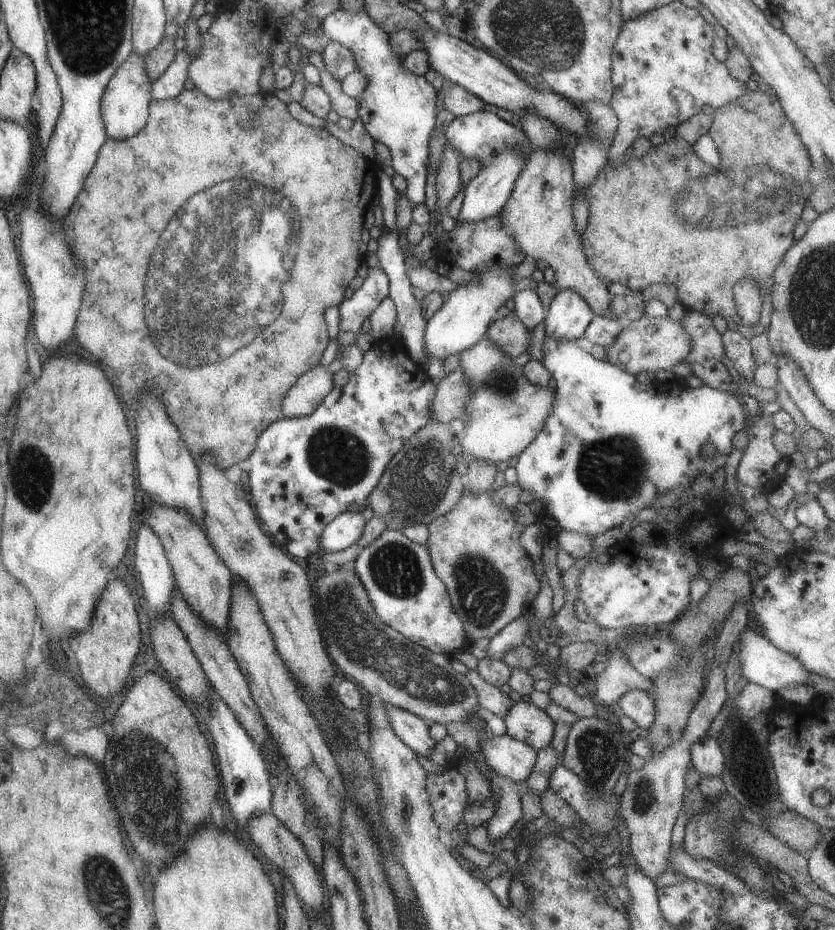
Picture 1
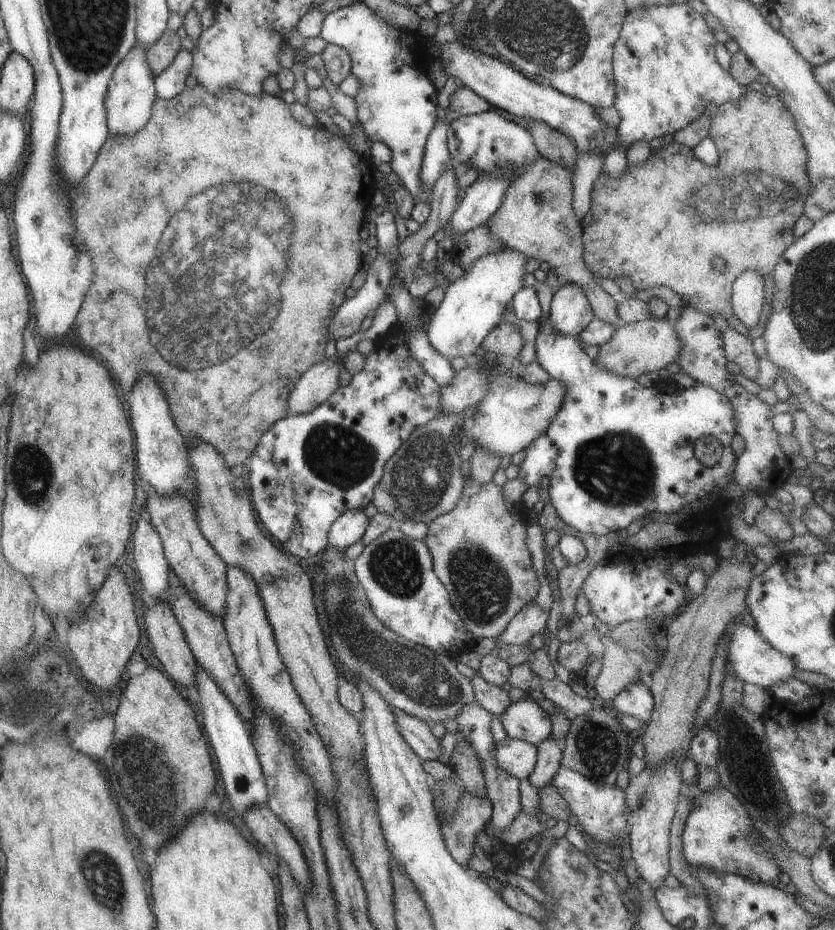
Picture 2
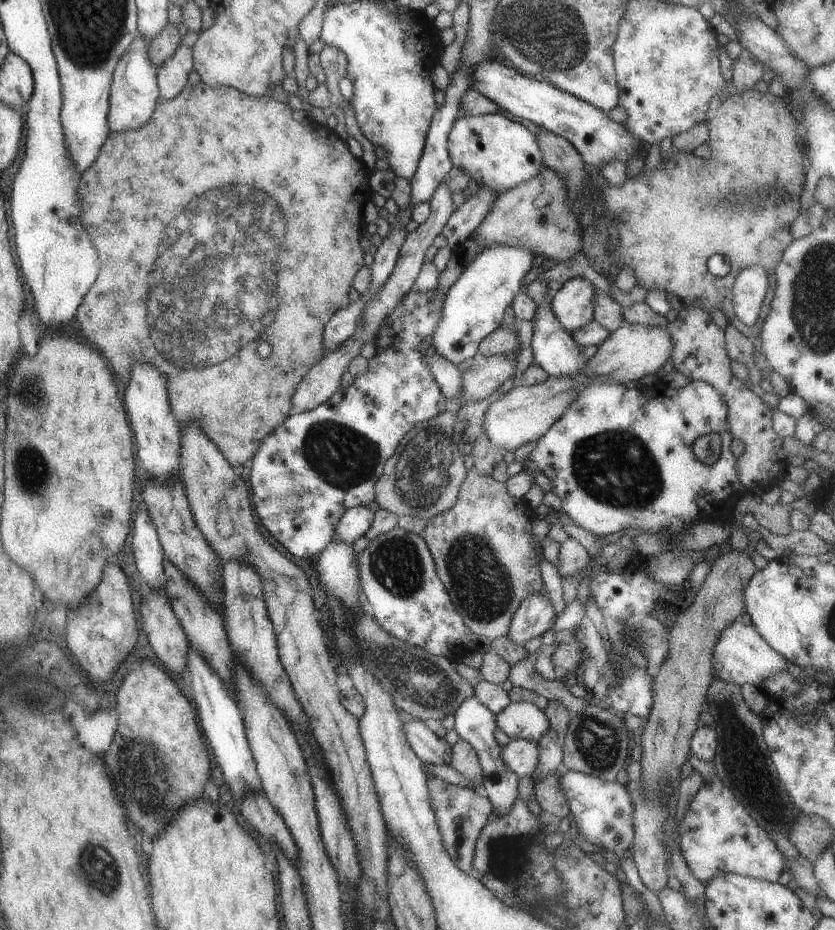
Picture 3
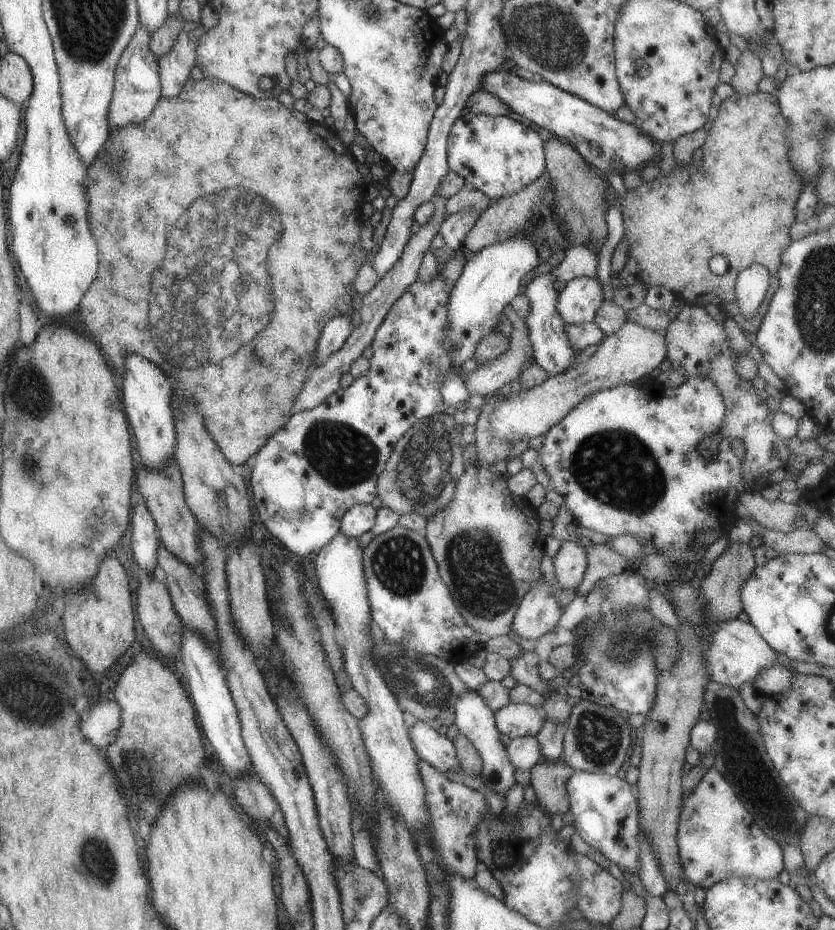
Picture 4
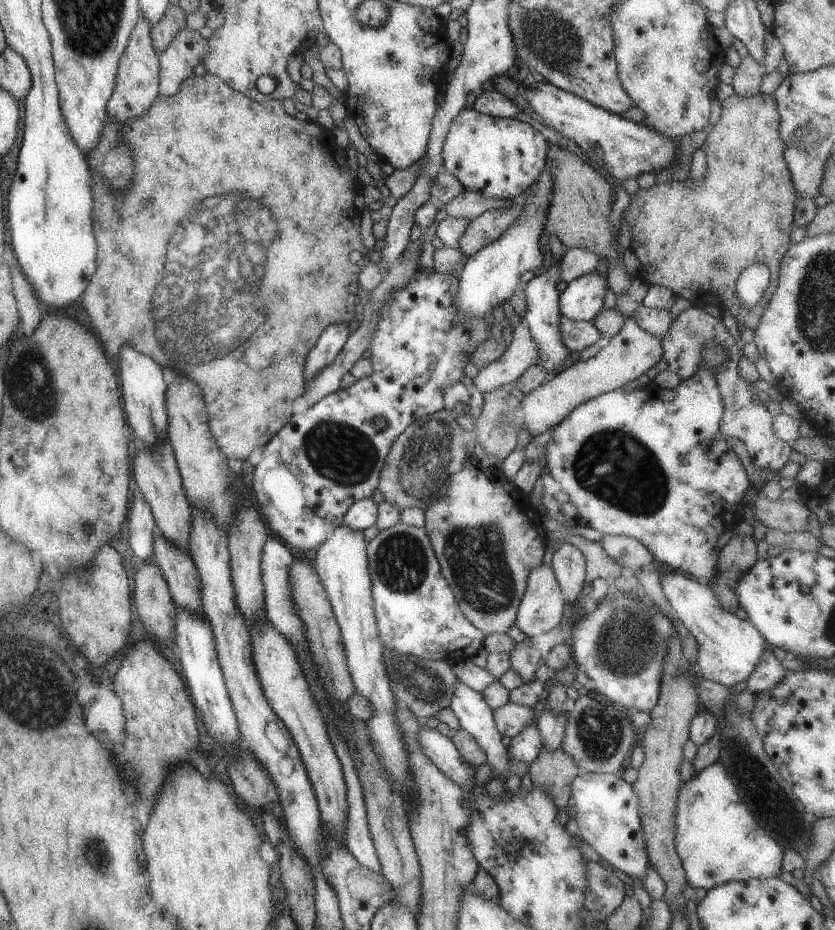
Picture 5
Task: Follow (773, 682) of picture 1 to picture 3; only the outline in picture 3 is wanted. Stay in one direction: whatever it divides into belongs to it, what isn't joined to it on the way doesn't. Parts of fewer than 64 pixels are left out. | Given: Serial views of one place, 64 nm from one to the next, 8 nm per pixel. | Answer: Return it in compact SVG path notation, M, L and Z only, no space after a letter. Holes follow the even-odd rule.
M740 619L728 624L720 632L712 652L712 664L715 678L738 686L749 684L762 687L763 680L788 668L788 662L762 638L758 629L753 624L744 624Z

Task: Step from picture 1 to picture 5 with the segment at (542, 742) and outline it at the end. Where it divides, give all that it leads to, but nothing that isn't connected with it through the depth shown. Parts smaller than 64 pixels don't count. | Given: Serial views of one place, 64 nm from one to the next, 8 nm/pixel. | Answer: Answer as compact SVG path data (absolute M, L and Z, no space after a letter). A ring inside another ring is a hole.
M508 702L505 706L494 710L496 729L501 736L515 738L528 724L536 724L538 712L532 707L516 705Z

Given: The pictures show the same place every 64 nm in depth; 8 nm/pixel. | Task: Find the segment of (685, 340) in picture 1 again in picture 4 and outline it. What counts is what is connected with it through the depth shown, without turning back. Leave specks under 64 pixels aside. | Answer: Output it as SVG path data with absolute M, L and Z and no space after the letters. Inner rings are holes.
M627 321L616 333L608 335L600 343L598 351L590 358L581 358L565 372L550 376L545 382L529 390L522 389L518 394L510 394L493 411L490 428L501 442L518 443L525 439L534 439L546 435L558 422L561 422L588 394L601 389L610 389L650 376L659 364L667 358L668 346L664 333Z

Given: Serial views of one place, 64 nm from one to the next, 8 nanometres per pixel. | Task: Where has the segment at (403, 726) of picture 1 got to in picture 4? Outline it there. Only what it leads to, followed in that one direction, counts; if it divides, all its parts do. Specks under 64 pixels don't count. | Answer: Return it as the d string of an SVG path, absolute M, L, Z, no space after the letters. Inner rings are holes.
M417 721L409 728L409 738L419 758L444 772L461 772L452 740L428 723Z

